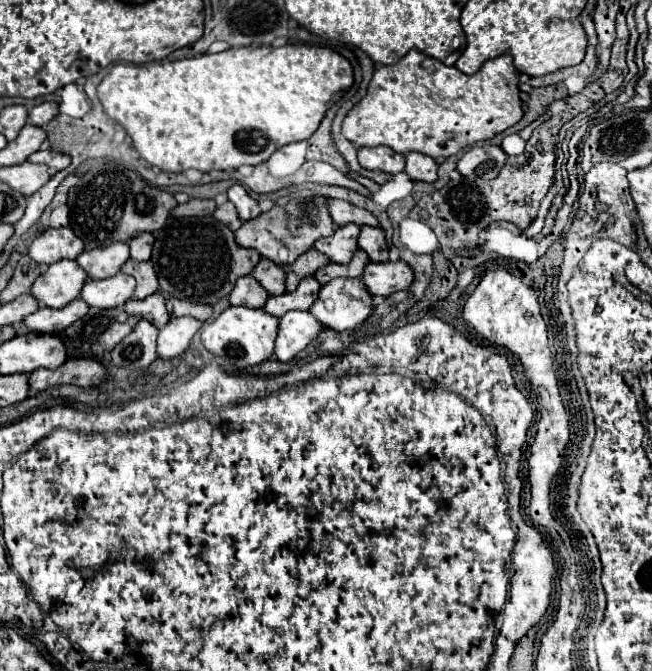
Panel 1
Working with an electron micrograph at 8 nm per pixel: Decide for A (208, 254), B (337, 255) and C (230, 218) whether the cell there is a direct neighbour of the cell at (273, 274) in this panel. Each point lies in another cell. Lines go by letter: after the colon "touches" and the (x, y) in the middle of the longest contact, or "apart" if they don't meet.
A: touches (254, 265)
B: apart
C: apart

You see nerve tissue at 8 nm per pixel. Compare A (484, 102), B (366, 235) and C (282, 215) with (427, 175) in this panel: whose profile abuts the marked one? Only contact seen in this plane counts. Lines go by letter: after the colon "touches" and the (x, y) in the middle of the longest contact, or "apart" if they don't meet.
A: touches (421, 153)
B: apart
C: apart

